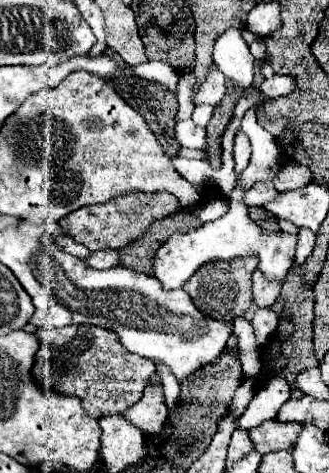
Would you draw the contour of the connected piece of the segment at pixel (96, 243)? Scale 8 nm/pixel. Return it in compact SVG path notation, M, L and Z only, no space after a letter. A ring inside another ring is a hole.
M127 193L121 197L111 199L105 205L91 205L91 207L81 207L73 213L69 213L65 219L61 219L61 227L69 231L69 235L77 241L89 247L91 251L99 249L121 249L127 247L133 239L141 237L143 231L149 231L149 227L157 219L165 219L167 215L175 213L179 209L179 201L171 193Z

